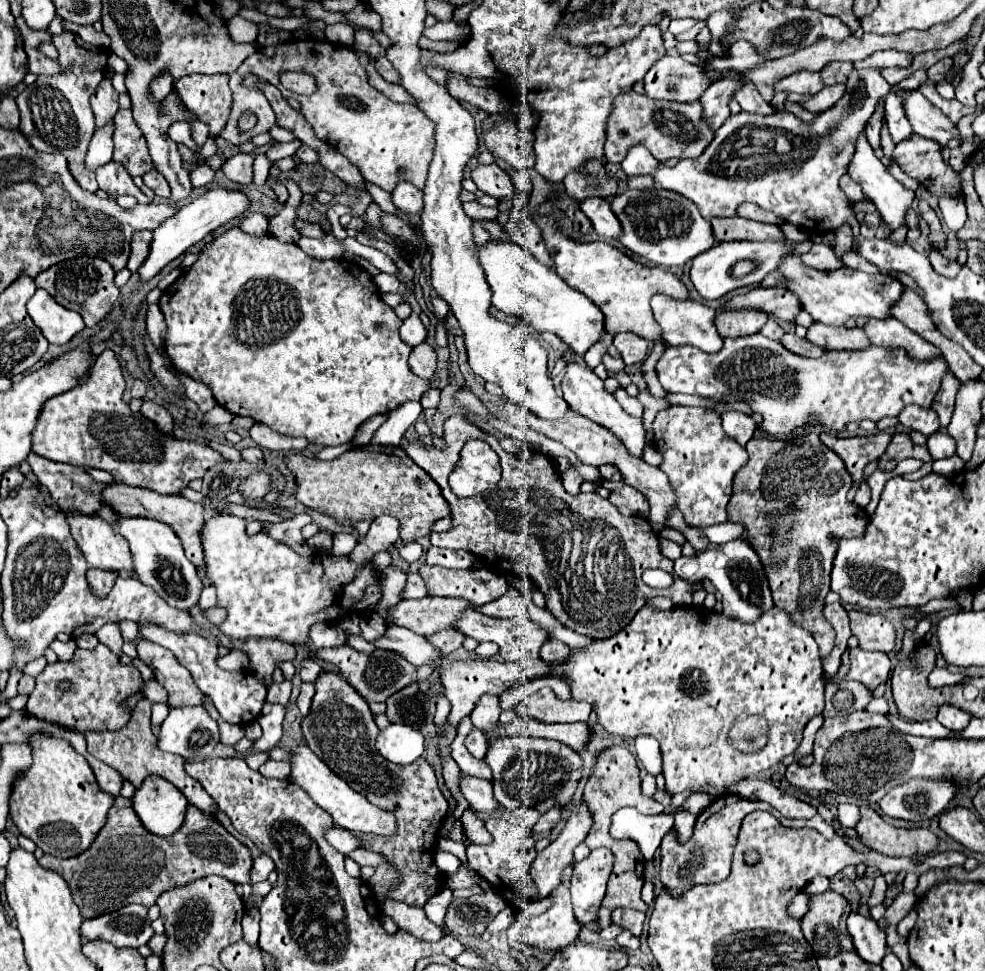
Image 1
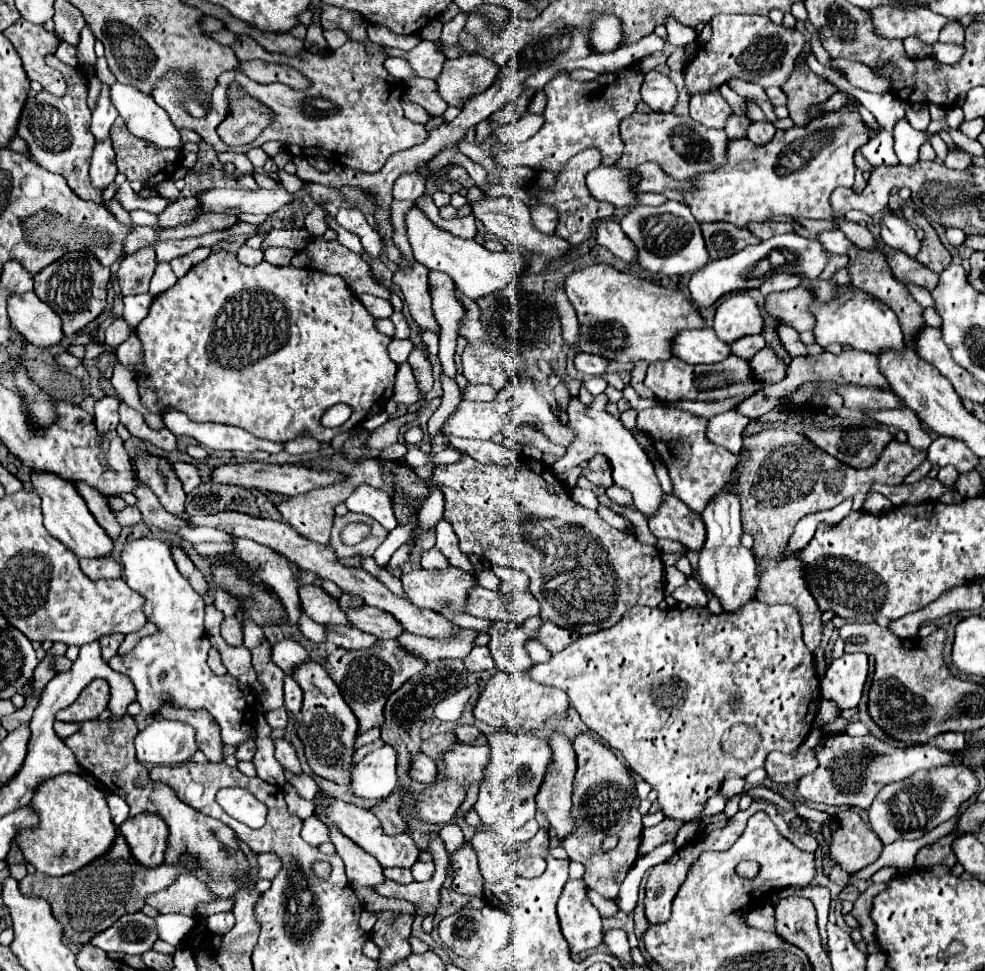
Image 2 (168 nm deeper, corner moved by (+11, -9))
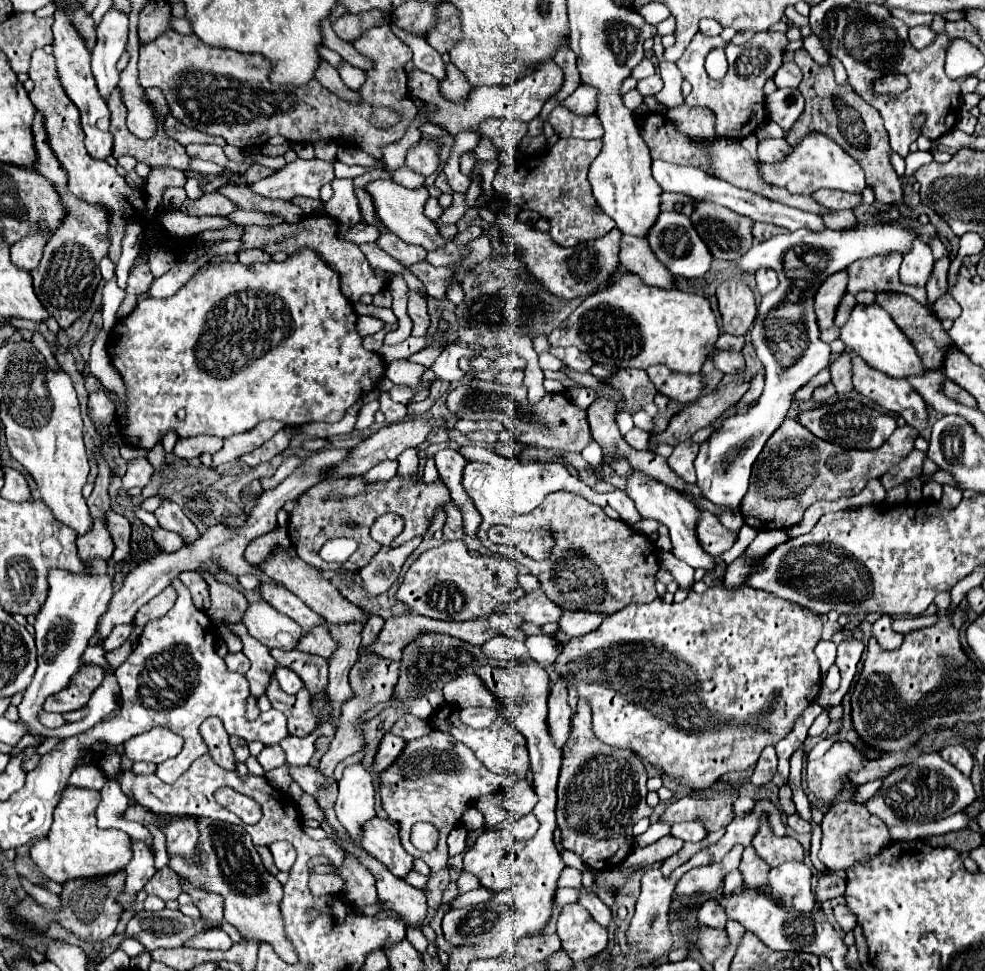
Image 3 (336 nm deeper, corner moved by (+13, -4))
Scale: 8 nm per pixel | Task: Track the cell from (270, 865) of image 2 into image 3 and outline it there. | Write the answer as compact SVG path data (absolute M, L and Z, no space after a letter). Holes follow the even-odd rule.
M275 842L269 846L271 848L271 854L273 854L273 860L275 860L275 866L279 870L291 870L295 858L297 858L297 852L295 848L289 844L289 842Z

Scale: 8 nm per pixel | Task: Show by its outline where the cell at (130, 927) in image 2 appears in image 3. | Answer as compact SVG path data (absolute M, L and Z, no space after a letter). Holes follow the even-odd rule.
M161 910L161 912L137 912L127 924L125 934L139 940L149 952L157 948L181 948L197 934L207 932L209 924L205 918L193 922L181 910Z

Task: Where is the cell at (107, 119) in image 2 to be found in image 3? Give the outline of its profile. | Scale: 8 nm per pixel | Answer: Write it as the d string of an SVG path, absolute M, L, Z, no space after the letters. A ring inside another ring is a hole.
M117 8L107 10L97 26L97 46L93 50L91 68L103 98L107 98L107 94L119 82L119 70L115 64L127 46L127 26L127 14Z

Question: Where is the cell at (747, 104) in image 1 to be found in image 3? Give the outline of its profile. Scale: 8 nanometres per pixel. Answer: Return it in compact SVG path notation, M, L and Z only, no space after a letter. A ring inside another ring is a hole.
M767 138L759 142L757 154L763 164L777 164L777 162L783 162L791 154L791 146L787 144L785 138L777 138L777 140Z

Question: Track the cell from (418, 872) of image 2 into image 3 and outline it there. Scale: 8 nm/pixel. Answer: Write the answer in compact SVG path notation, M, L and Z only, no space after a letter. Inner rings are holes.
M431 732L417 740L409 740L397 760L379 774L379 794L381 806L387 812L389 820L399 826L401 843L407 853L414 858L421 858L431 866L431 872L439 872L447 866L447 836L453 828L461 826L461 816L475 806L477 798L483 794L493 794L499 790L513 788L519 778L513 774L493 774L483 762L471 754L461 742L443 732ZM415 822L431 822L439 828L439 844L433 852L421 852L411 844L409 834Z

